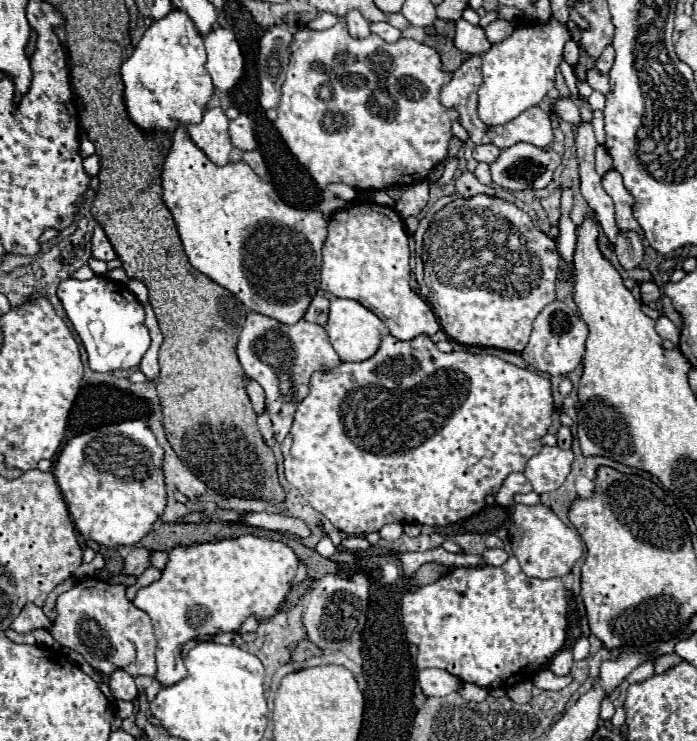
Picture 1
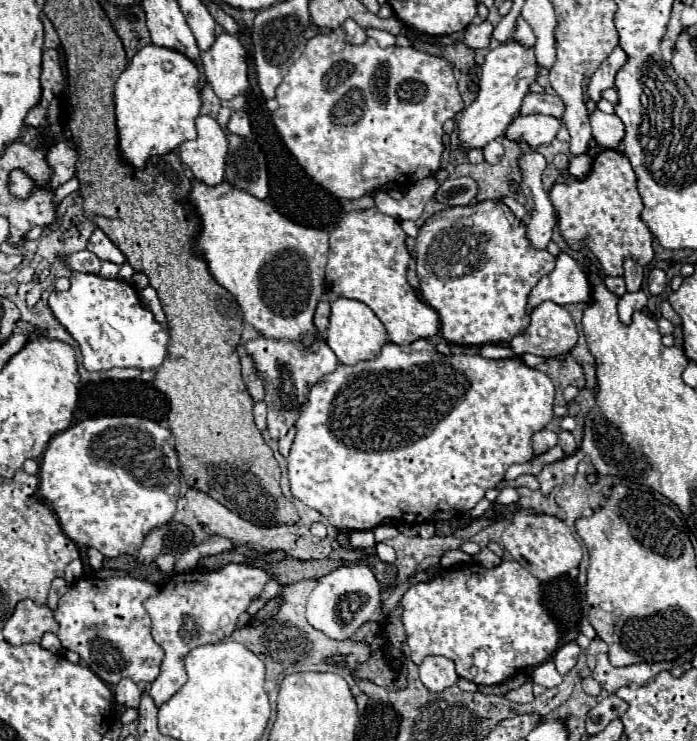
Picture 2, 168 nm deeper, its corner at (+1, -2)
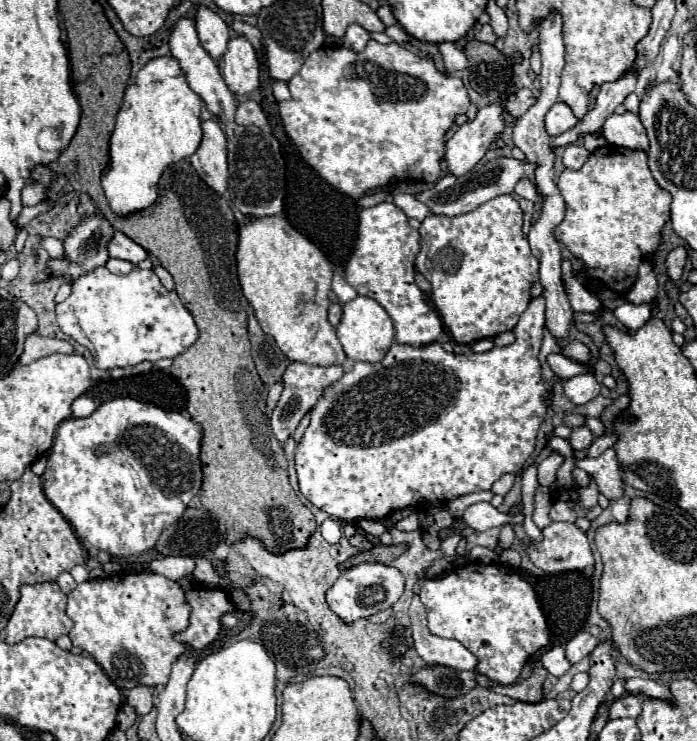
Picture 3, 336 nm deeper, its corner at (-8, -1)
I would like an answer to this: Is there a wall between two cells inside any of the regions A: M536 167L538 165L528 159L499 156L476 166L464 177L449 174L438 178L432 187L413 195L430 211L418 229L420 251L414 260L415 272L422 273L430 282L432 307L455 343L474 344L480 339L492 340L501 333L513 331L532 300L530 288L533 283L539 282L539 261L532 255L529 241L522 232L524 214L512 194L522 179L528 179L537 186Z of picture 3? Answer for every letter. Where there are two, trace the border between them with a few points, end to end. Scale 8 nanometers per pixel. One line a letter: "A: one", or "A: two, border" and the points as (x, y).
A: two, border (511, 194), (500, 194), (482, 202), (468, 212), (451, 217), (430, 214)

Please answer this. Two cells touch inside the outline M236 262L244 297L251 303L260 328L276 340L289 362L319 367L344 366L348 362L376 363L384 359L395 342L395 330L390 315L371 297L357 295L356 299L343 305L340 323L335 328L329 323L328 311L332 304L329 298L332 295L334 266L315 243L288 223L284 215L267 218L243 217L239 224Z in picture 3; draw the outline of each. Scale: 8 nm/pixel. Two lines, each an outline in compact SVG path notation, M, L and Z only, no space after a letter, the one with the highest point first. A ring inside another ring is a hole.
M284 215L243 217L239 224L236 262L244 297L251 303L260 328L276 340L289 362L319 367L348 363L336 329L328 318L334 266Z
M357 295L356 299L343 305L343 315L335 329L350 363L382 361L395 342L395 330L390 315L374 299L362 295Z

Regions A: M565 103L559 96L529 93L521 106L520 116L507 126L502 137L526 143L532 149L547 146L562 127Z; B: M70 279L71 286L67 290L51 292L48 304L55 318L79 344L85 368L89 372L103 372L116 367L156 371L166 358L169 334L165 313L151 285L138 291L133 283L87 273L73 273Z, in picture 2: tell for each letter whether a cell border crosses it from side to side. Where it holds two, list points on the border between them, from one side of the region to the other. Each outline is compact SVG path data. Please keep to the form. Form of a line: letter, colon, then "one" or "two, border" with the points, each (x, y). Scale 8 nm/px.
A: two, border (520, 115), (542, 113), (552, 115), (561, 120)
B: two, border (140, 291), (141, 302), (159, 323), (165, 325)

